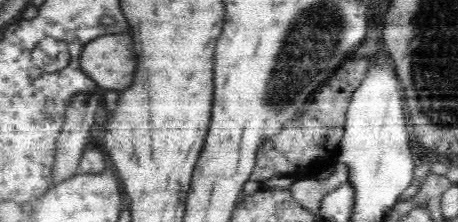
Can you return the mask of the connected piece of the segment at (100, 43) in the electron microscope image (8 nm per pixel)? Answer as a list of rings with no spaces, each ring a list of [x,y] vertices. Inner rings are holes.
[[[104,35],[86,44],[82,51],[82,71],[102,89],[126,89],[132,85],[137,61],[133,39],[124,35]]]

